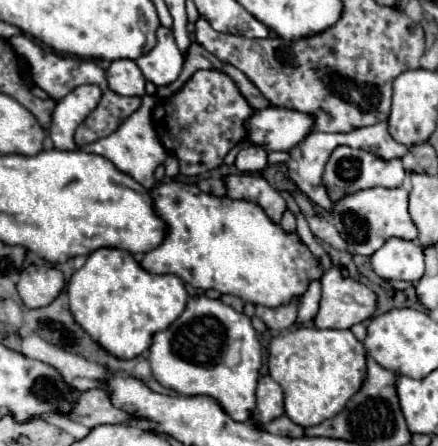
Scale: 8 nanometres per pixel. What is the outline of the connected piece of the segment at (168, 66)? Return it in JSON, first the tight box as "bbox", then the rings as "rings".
{"bbox":[136,26,184,86],"rings":[[[160,26],[156,30],[156,38],[156,46],[148,54],[140,56],[136,64],[148,82],[154,82],[156,86],[166,86],[180,76],[184,56],[176,46],[170,28]]]}

